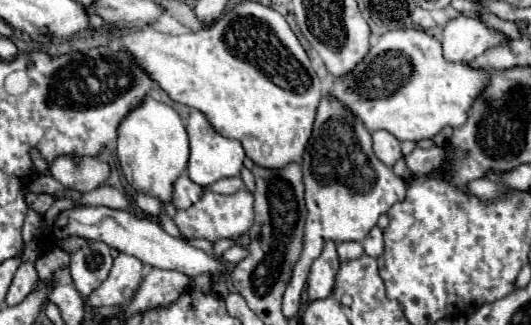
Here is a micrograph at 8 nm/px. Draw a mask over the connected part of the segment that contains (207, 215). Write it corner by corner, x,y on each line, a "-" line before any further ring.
241,188
231,196
203,190
201,198
195,204
191,204
187,210
177,210
173,222
177,224
185,240
193,240
193,238
205,238
211,242
221,238
237,240
239,236
247,234
249,228
253,226
253,194
247,188

